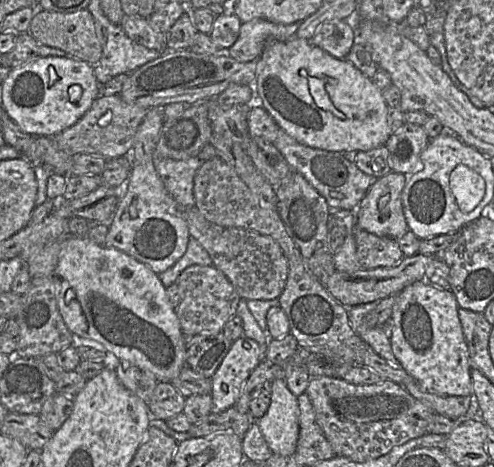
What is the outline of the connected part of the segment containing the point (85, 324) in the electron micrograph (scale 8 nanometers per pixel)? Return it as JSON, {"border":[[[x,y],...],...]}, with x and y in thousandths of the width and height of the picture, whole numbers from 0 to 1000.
{"border":[[[136,503],[128,507],[119,555],[105,585],[105,597],[111,612],[111,638],[117,664],[136,702],[154,722],[156,730],[180,730],[213,747],[243,773],[257,773],[296,799],[308,801],[320,818],[346,818],[362,803],[368,788],[377,784],[374,764],[379,741],[356,666],[342,647],[336,615],[332,615],[322,597],[322,589],[310,582],[296,565],[235,531],[217,531],[206,525],[196,525],[176,505]]]}

